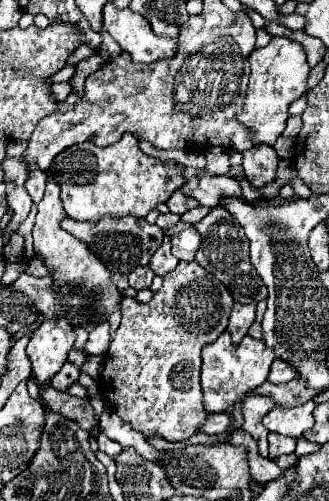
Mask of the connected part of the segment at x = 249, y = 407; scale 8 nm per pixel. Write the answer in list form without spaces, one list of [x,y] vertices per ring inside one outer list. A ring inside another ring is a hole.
[[[250,396],[244,400],[244,432],[248,432],[256,442],[258,442],[258,452],[260,456],[268,458],[268,430],[260,424],[264,414],[274,408],[274,402],[270,402],[270,398],[266,396]]]

